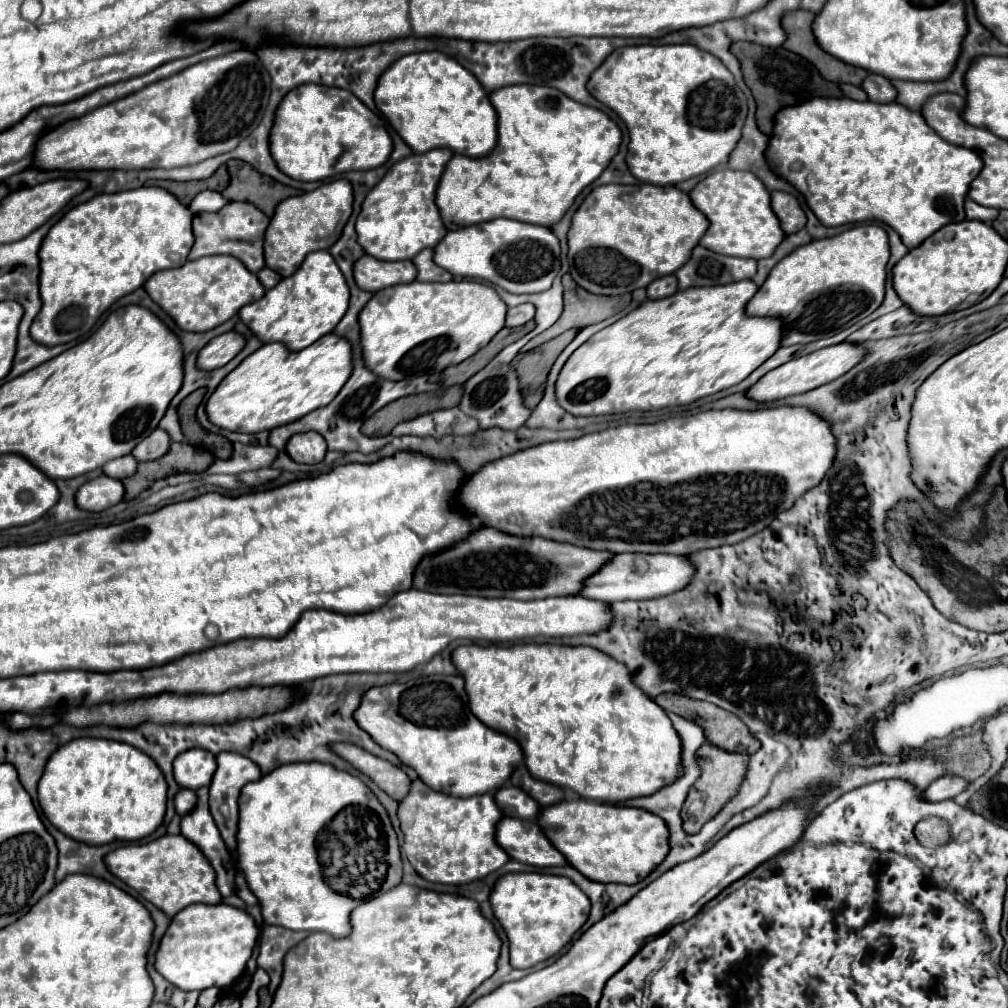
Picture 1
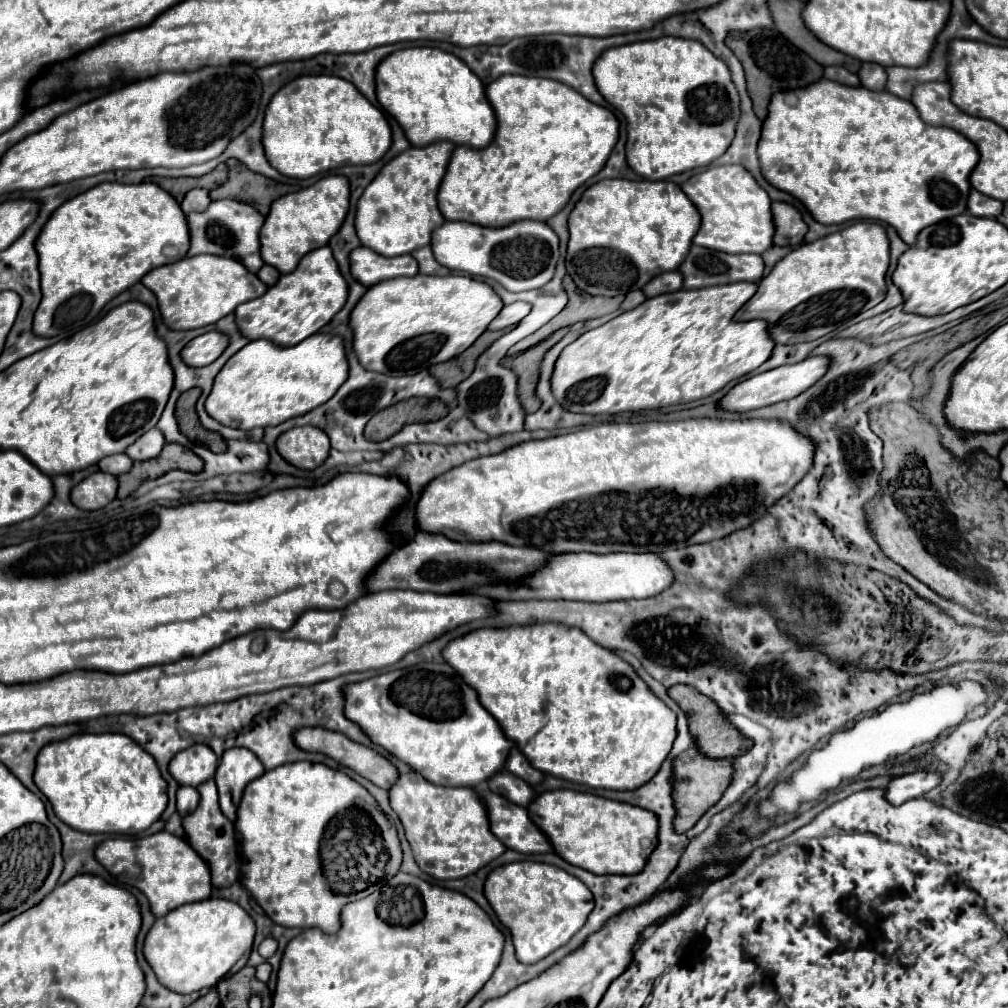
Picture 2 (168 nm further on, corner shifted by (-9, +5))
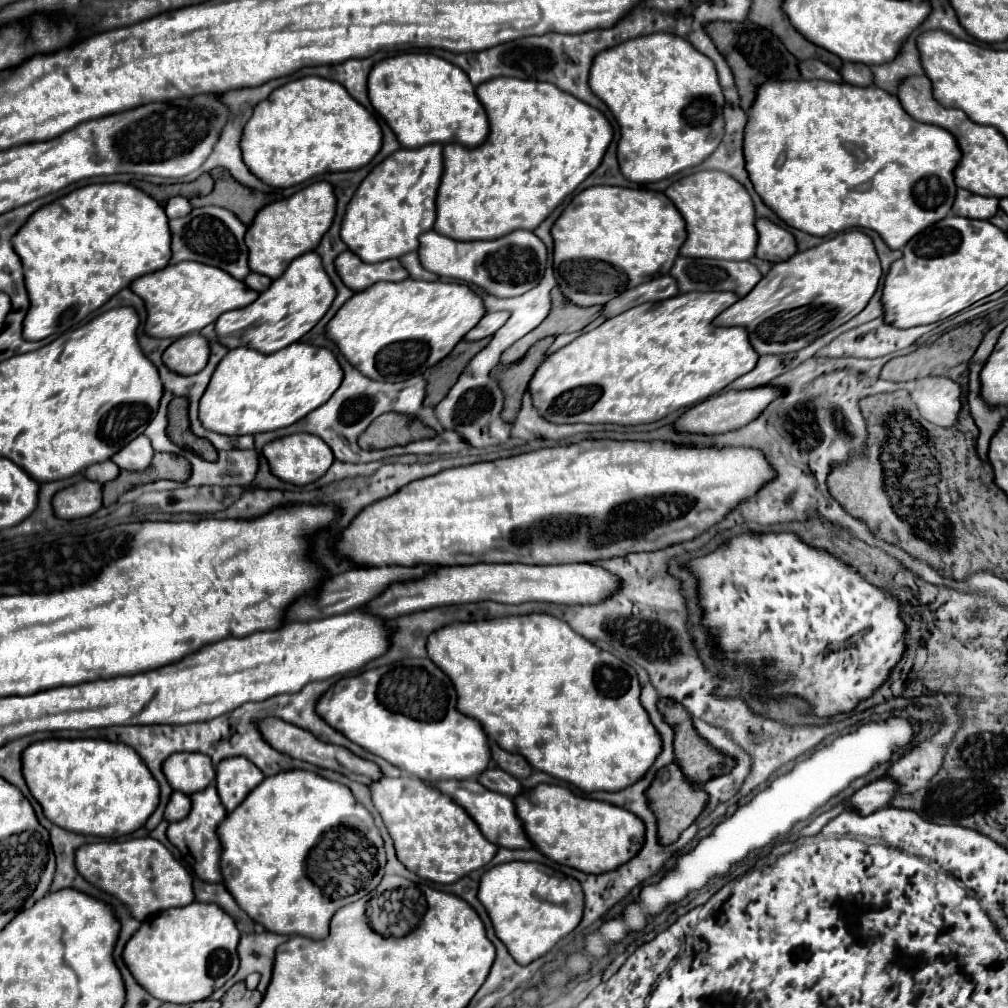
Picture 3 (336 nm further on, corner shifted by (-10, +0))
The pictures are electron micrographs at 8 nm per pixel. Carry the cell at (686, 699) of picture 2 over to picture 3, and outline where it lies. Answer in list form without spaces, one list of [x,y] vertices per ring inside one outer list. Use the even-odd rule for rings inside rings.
[[[660,698],[658,700],[658,708],[666,716],[668,724],[676,732],[676,738],[674,738],[674,754],[676,754],[678,764],[682,766],[682,770],[688,776],[690,782],[694,782],[694,784],[706,784],[710,778],[720,776],[720,774],[726,774],[726,772],[730,772],[736,766],[736,760],[732,756],[726,756],[726,754],[718,752],[716,748],[712,748],[712,744],[708,740],[700,738],[700,734],[696,732],[694,724],[692,724],[690,712],[680,702],[676,702],[672,698]]]

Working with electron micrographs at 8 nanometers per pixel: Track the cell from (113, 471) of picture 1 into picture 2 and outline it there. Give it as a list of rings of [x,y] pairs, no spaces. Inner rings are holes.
[[[119,453],[119,455],[109,455],[105,459],[101,459],[99,463],[99,469],[103,473],[109,473],[109,475],[121,475],[121,473],[127,473],[133,465],[133,461],[125,455],[125,453]]]

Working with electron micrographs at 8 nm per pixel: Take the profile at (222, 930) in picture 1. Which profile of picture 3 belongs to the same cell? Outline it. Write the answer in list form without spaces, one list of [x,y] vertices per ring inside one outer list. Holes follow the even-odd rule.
[[[192,902],[184,908],[164,910],[142,922],[122,956],[134,978],[138,978],[154,998],[172,1004],[188,1004],[208,998],[236,974],[240,966],[238,942],[240,932],[226,910],[214,904]]]

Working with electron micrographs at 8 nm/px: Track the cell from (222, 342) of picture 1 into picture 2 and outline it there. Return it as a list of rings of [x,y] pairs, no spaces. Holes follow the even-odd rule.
[[[207,331],[195,339],[191,339],[183,349],[181,349],[181,359],[185,365],[191,367],[205,367],[213,363],[223,349],[227,347],[227,337],[219,331]]]

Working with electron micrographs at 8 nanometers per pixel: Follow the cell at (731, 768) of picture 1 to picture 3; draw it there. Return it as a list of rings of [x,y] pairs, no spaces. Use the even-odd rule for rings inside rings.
[[[676,762],[658,770],[646,796],[648,796],[650,808],[654,810],[654,814],[658,818],[660,844],[674,844],[680,838],[680,834],[702,814],[702,810],[708,806],[708,800],[710,800],[710,796],[704,790],[700,790],[692,782],[688,782],[686,774],[682,772],[682,768]]]

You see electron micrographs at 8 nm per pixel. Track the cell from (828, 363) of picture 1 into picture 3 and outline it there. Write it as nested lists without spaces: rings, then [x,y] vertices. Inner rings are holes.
[[[758,386],[758,388],[750,388],[750,390],[728,390],[724,394],[712,396],[704,402],[700,402],[698,406],[690,408],[686,414],[682,414],[676,422],[676,426],[680,430],[686,432],[696,432],[696,434],[720,434],[726,430],[734,430],[734,428],[742,428],[748,422],[752,422],[754,418],[758,418],[766,406],[770,406],[774,400],[778,400],[782,396],[782,388],[780,386]]]

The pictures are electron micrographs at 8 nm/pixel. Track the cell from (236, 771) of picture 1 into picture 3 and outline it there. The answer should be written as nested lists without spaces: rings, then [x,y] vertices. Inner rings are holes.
[[[226,758],[218,764],[218,774],[216,774],[216,788],[218,796],[230,814],[254,786],[258,786],[264,780],[262,770],[254,766],[248,758]]]

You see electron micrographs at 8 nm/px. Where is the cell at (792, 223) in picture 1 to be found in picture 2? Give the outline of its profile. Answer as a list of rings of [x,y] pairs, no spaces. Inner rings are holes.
[[[773,203],[773,223],[777,233],[773,233],[773,245],[801,245],[807,233],[807,225],[801,213],[789,203]]]

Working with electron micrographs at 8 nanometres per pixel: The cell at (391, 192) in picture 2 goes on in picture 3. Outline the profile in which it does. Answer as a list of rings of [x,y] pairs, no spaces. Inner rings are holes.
[[[430,144],[416,150],[402,148],[388,156],[382,164],[374,166],[374,170],[364,178],[354,198],[350,200],[342,222],[342,240],[348,244],[348,248],[354,254],[358,254],[364,262],[382,262],[418,250],[420,234],[432,230],[436,222],[436,190],[440,186],[442,170],[444,170],[442,144]]]

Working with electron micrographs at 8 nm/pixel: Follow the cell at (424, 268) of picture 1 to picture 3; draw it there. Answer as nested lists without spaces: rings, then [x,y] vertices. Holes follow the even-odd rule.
[[[410,252],[410,254],[404,254],[400,258],[402,266],[406,266],[406,270],[410,272],[410,278],[416,278],[416,280],[438,280],[436,274],[428,272],[426,268],[422,268],[420,260],[418,260],[418,252]]]

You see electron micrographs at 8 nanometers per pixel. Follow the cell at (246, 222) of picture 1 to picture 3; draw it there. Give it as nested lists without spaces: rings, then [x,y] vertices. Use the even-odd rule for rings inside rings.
[[[204,206],[194,208],[186,218],[170,220],[172,230],[172,260],[170,264],[178,264],[184,260],[194,260],[202,264],[216,266],[228,274],[232,274],[238,280],[244,280],[250,274],[248,266],[248,246],[246,246],[246,230],[248,226],[240,222],[240,218],[218,206]]]

